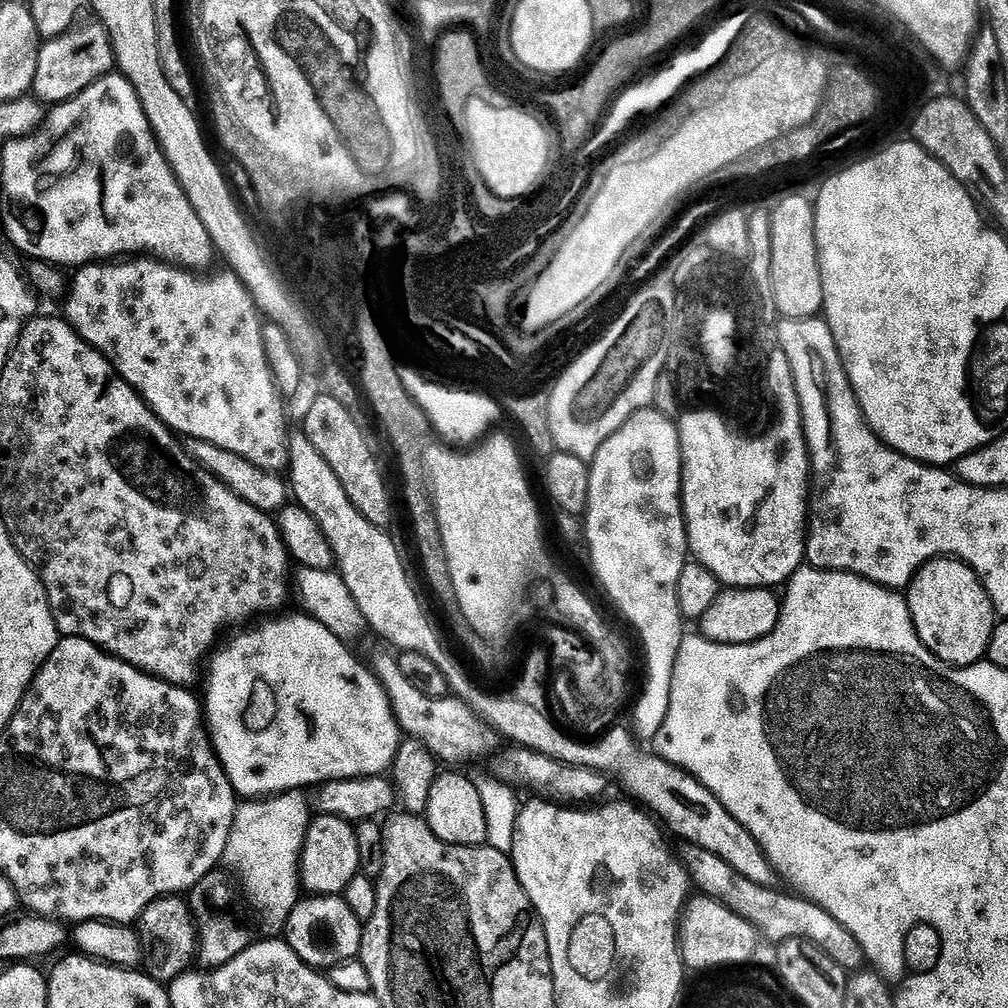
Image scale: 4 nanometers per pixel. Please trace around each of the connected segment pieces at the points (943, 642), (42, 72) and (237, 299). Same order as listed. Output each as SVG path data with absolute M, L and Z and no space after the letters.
M951 556L929 560L916 571L916 577L906 589L906 599L918 638L939 660L956 668L965 668L971 664L979 664L987 657L988 643L996 629L998 616L988 592L970 565Z
M99 22L88 24L85 28L77 26L66 34L45 39L41 43L32 92L41 105L65 104L89 88L95 80L109 75L113 68L113 41L109 40L105 26Z
M155 258L97 262L77 272L76 285L72 293L71 288L67 293L68 323L112 363L173 433L230 450L270 472L279 473L285 467L288 452L284 416L280 413L282 397L264 353L262 316L239 277L227 274L199 280L199 275Z

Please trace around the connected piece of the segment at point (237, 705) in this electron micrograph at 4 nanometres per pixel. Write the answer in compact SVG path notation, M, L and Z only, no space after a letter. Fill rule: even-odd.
M308 614L302 616L288 616L285 620L278 620L258 632L240 637L229 648L224 649L212 662L212 677L208 680L208 704L206 700L206 727L212 737L212 747L216 750L216 757L220 759L232 788L240 798L258 798L293 790L308 790L311 784L323 786L331 780L354 780L364 777L381 776L389 771L394 758L400 749L402 733L400 724L392 712L392 702L380 677L371 667L368 668L360 660L352 657L347 643L333 634L322 622L313 619ZM272 684L272 700L276 709L272 712L272 721L268 724L268 687Z

